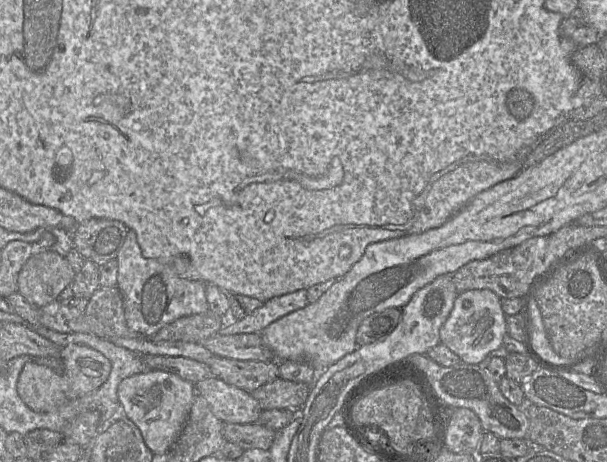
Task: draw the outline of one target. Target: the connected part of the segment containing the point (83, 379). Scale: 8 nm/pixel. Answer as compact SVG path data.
M70 343L61 347L59 358L61 371L34 362L27 362L21 370L17 392L35 412L47 412L67 400L88 394L104 382L110 371L109 360L99 351L83 344Z

